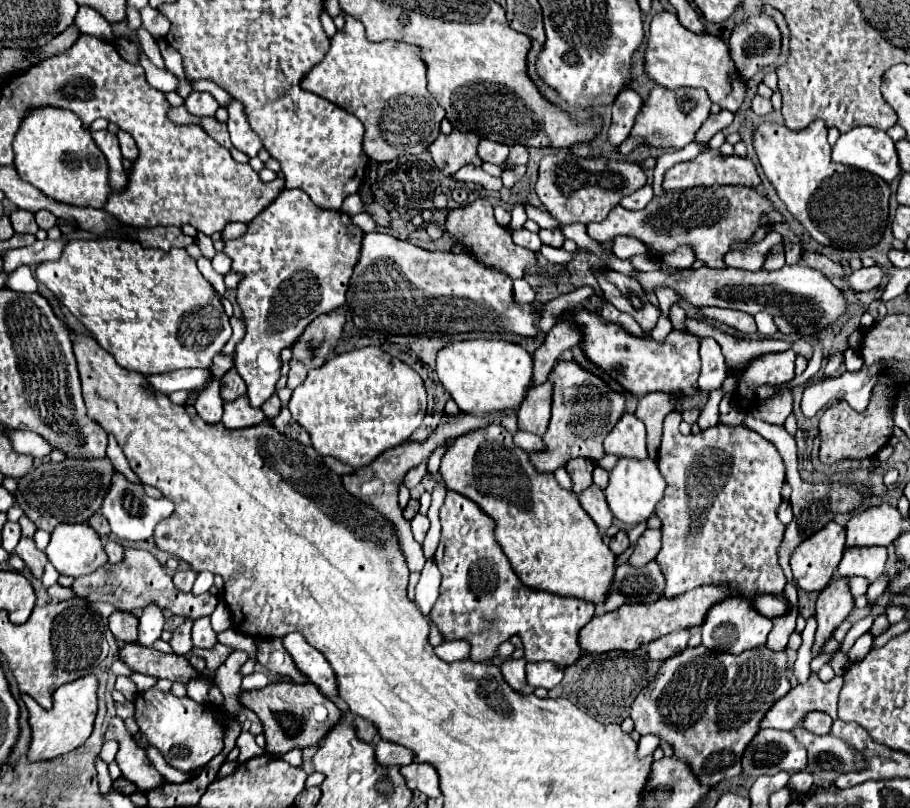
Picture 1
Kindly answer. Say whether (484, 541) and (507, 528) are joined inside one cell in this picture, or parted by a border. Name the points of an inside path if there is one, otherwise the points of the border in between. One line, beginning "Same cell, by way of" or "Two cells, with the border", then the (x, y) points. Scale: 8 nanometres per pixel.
Two cells, with the border (474, 502), (483, 508), (484, 513), (487, 513), (496, 522), (496, 541), (498, 541), (502, 551), (510, 560), (514, 570)

